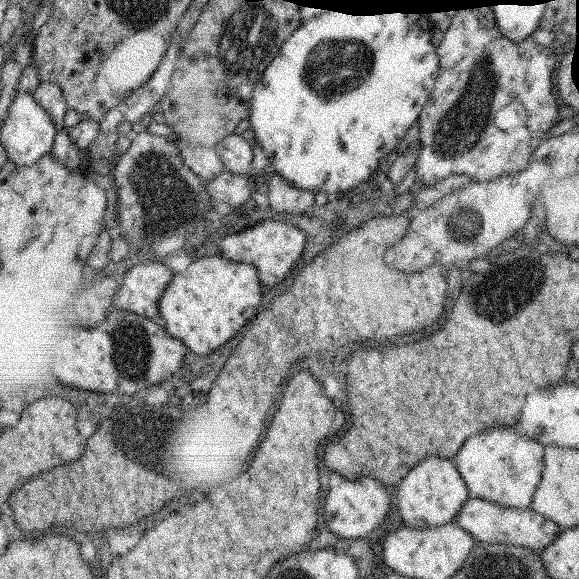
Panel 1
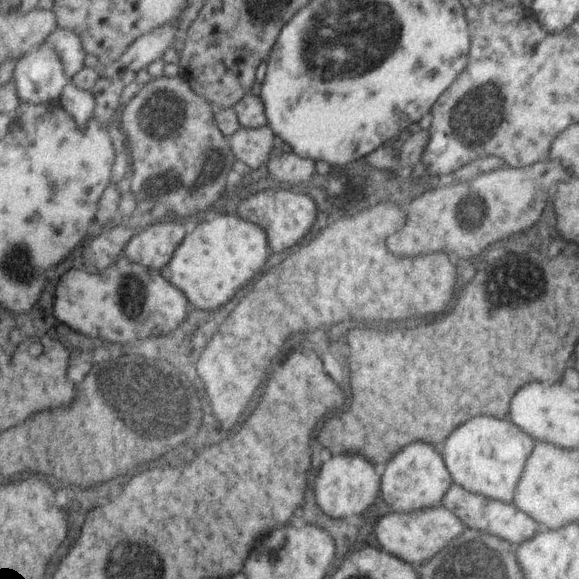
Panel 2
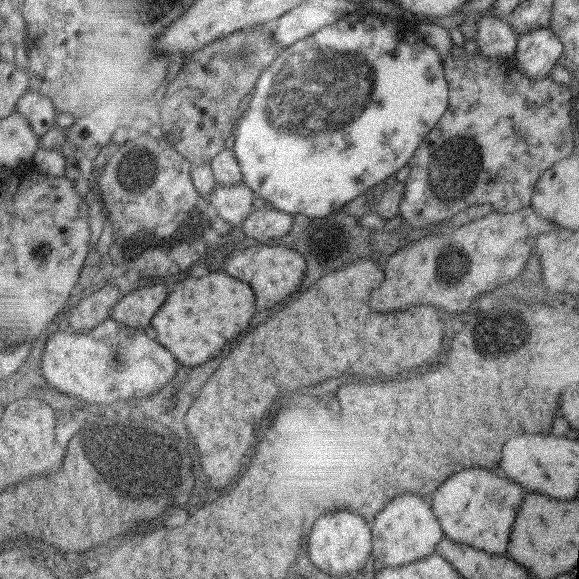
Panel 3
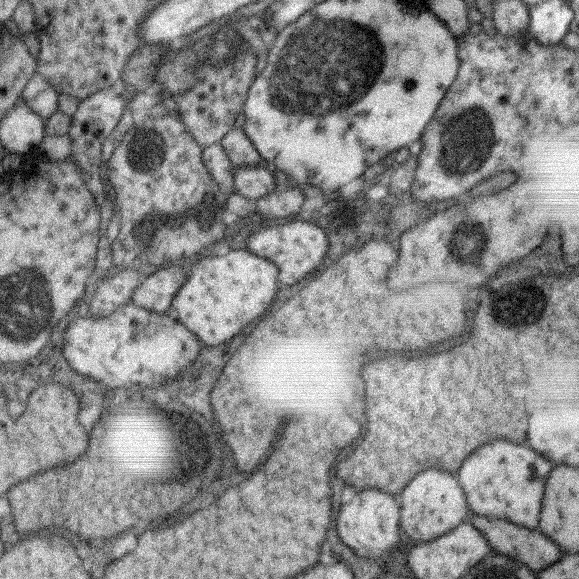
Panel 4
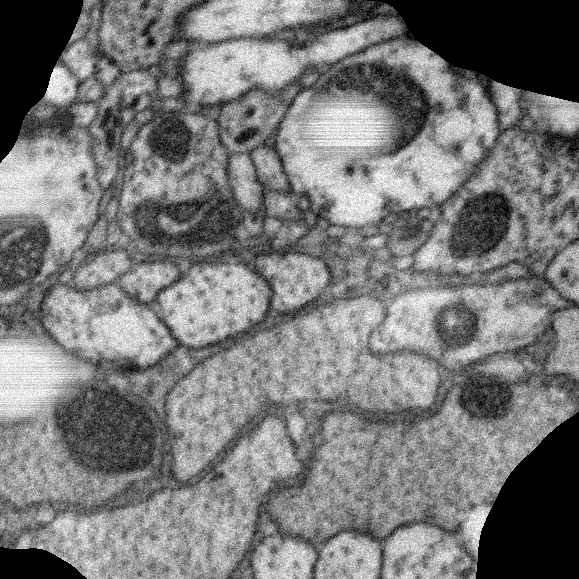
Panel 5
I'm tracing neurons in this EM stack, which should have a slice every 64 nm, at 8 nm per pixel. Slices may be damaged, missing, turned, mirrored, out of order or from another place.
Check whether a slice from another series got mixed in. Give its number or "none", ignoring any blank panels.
none

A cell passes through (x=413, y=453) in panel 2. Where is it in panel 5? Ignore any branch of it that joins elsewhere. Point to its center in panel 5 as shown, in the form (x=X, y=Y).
(x=349, y=563)

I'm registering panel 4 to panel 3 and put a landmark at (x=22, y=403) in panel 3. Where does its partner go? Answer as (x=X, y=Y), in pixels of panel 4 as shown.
(x=44, y=384)

